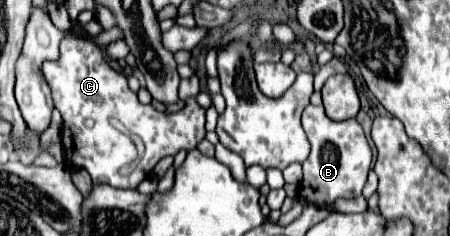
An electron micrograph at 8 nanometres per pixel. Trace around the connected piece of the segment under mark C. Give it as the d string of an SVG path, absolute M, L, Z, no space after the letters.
M67 34L55 62L43 62L43 76L51 88L53 104L63 116L61 144L65 162L89 172L93 184L135 190L151 176L155 164L179 150L193 150L205 138L205 110L189 98L179 112L161 114L143 106L127 86L123 74L115 72L91 40Z

